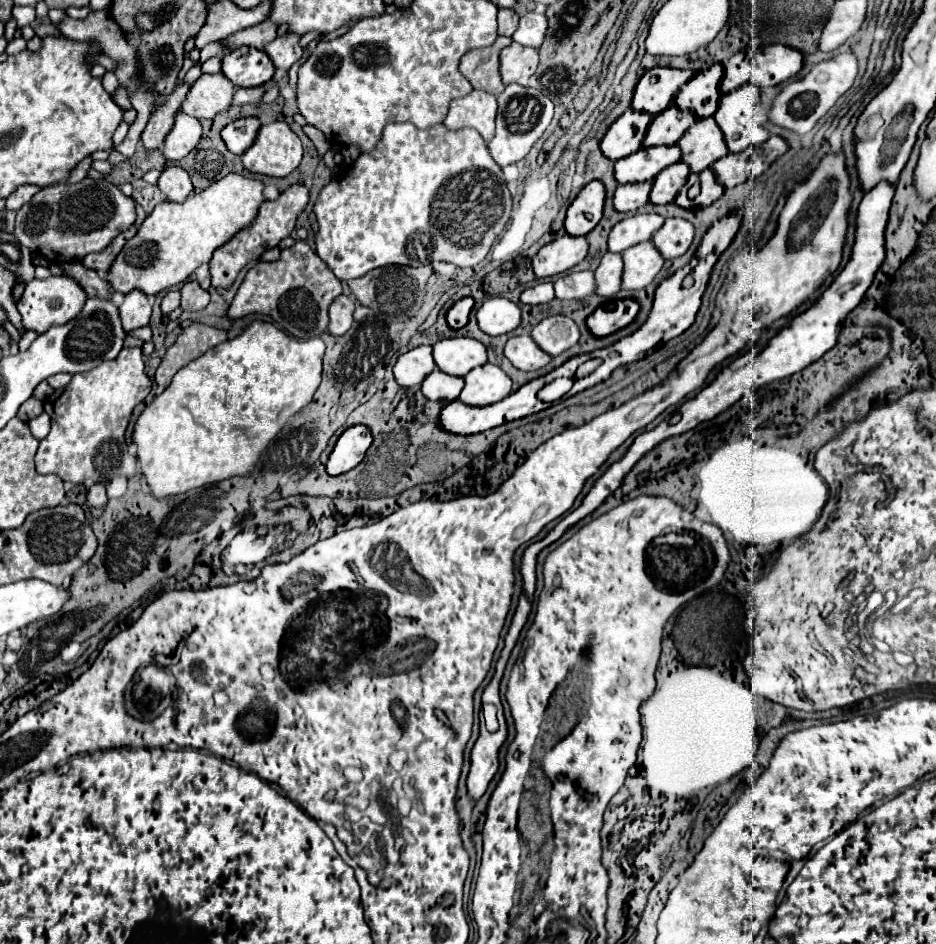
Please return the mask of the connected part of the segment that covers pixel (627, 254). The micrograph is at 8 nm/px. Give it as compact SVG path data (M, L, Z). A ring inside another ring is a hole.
M644 241L622 253L624 257L624 281L622 289L644 289L648 287L658 271L664 267L664 257L654 241Z

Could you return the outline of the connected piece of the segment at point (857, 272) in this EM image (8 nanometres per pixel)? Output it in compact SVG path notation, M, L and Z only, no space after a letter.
M882 183L882 185L876 185L872 191L868 191L860 205L858 205L858 211L856 211L856 229L854 229L854 247L852 247L852 255L846 263L846 267L840 271L840 275L832 281L832 285L822 293L822 297L810 307L806 309L804 313L796 315L770 343L768 347L763 349L760 353L755 354L748 351L738 356L730 367L724 367L718 377L708 385L704 387L694 399L686 401L680 411L674 413L674 417L670 415L668 419L664 419L658 427L654 427L652 431L644 431L640 433L634 443L628 447L628 451L622 455L620 461L612 463L606 473L594 483L594 487L590 489L590 493L582 499L580 507L576 511L572 511L570 515L566 515L544 539L532 543L526 547L524 555L522 555L522 561L520 561L520 575L522 575L523 591L525 595L520 597L518 601L518 607L516 607L516 613L512 617L512 625L508 629L508 635L506 635L506 645L502 649L502 657L498 659L498 663L495 665L495 672L493 679L484 689L482 693L482 702L492 702L497 707L497 719L499 722L499 729L496 733L490 733L485 726L485 721L482 712L480 713L480 725L479 725L479 737L474 743L474 749L472 749L472 767L470 767L470 775L468 775L468 797L472 801L478 801L486 789L488 789L488 783L490 779L496 775L498 771L498 749L502 747L506 735L508 735L508 728L506 719L504 716L503 706L500 699L500 682L504 674L504 670L507 665L507 661L510 657L510 651L528 619L528 613L532 609L532 601L534 592L536 589L536 555L550 543L554 543L556 539L562 537L562 533L572 527L574 523L578 523L580 519L584 519L588 513L592 513L598 505L604 503L604 499L614 493L618 487L620 487L620 481L624 479L624 473L628 473L628 469L632 469L632 465L642 457L642 453L648 453L648 449L656 447L662 439L668 439L672 435L680 435L688 429L694 429L698 423L702 421L708 421L712 417L716 417L718 413L726 411L728 407L732 407L744 393L750 393L762 385L768 385L772 381L778 381L778 379L784 379L784 377L790 377L794 373L800 373L802 369L806 369L808 365L812 365L814 361L818 361L826 351L830 351L834 345L836 345L836 339L838 339L838 333L840 333L840 327L842 327L842 321L846 319L846 315L862 301L866 289L870 287L872 279L874 279L874 273L876 269L880 267L882 259L884 259L884 225L888 221L888 205L892 201L892 193L894 193L894 187L896 185L888 185L888 183Z

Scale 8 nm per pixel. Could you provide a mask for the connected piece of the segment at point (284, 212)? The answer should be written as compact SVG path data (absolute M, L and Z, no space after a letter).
M294 183L290 185L286 191L280 193L280 197L276 201L264 201L260 207L260 213L254 221L254 225L250 225L248 229L240 231L232 241L228 241L228 245L224 245L224 249L218 249L210 261L210 275L212 275L212 287L216 289L228 289L236 275L240 273L240 269L254 261L256 257L260 257L266 249L276 247L284 237L288 237L294 231L296 219L298 215L306 209L310 201L310 189L304 183Z

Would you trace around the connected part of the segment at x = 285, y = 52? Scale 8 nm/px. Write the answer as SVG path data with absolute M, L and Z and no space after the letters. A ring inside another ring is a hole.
M286 33L284 37L276 37L272 45L266 45L266 53L274 61L274 67L282 73L288 73L288 69L302 57L302 47L298 45L300 37L294 33Z

